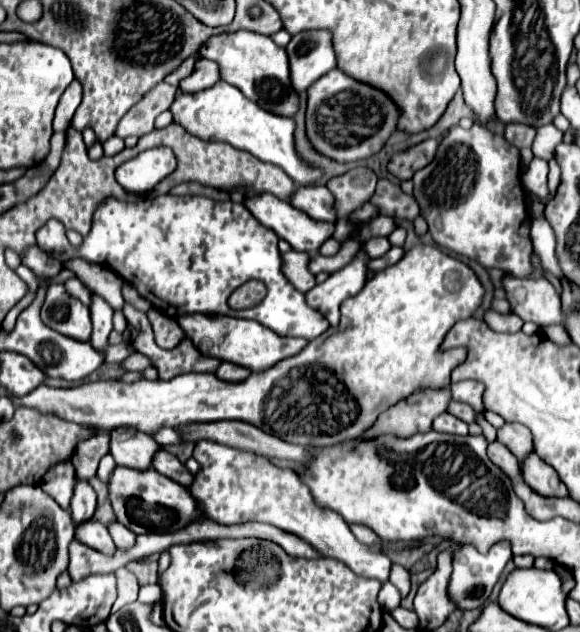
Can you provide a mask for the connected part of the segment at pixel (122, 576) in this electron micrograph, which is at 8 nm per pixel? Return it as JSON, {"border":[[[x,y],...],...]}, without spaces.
{"border":[[[119,568],[119,570],[115,572],[115,576],[117,576],[117,600],[115,600],[115,604],[113,604],[113,612],[119,610],[119,608],[125,606],[125,604],[135,602],[135,600],[137,600],[137,590],[139,590],[137,578],[135,578],[129,570]]]}

